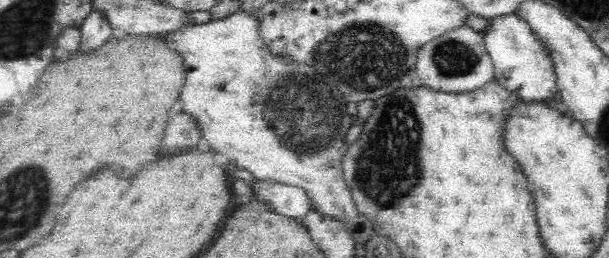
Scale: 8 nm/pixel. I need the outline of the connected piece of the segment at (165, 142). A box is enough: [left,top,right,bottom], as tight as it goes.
[160,108,201,154]

